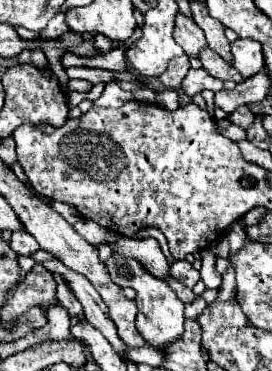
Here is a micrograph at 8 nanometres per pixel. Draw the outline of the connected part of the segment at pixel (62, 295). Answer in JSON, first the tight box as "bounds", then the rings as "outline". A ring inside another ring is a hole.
{"bounds":[55,276,87,322],"outline":[[[55,276],[55,280],[57,280],[57,300],[59,300],[59,304],[63,308],[67,308],[69,316],[77,316],[79,322],[87,322],[87,318],[85,318],[85,314],[81,310],[79,300],[73,296],[73,292],[67,288],[67,284],[59,276]]]}

